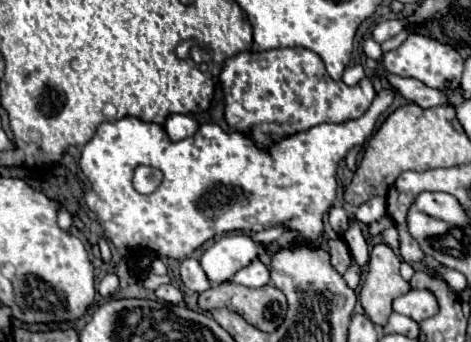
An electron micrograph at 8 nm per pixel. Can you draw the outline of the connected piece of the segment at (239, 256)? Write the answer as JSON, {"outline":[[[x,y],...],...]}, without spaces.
{"outline":[[[229,234],[219,238],[211,248],[207,248],[199,260],[211,284],[227,282],[237,270],[247,266],[251,260],[259,258],[263,252],[261,244],[255,244],[245,234]]]}

